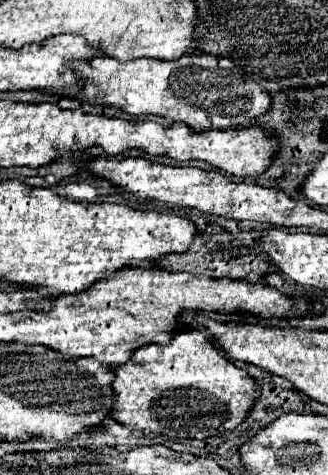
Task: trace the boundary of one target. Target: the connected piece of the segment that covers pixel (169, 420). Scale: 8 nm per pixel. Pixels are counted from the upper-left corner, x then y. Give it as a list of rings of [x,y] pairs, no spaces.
[[[176,331],[166,345],[150,343],[134,349],[128,363],[114,369],[112,387],[114,403],[120,405],[112,411],[114,421],[180,439],[206,439],[234,429],[260,393],[258,383],[222,357],[202,331]]]

